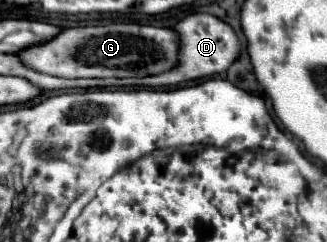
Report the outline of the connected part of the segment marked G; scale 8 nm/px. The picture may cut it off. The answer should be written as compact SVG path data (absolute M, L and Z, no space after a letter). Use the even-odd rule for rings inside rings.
M139 23L71 27L43 45L21 51L19 57L31 69L55 77L147 77L179 65L179 35L173 29Z

